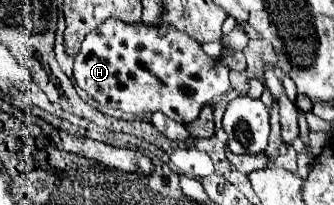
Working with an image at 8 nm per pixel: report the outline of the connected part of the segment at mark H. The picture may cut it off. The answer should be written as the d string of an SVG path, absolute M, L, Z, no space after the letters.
M106 20L100 28L92 30L74 58L74 78L76 84L88 92L94 100L98 100L104 106L118 108L122 112L130 114L140 114L140 112L164 112L170 120L190 124L198 118L200 110L210 104L214 98L222 96L228 92L230 82L228 82L228 66L222 64L220 60L208 58L200 44L192 40L188 34L182 34L174 28L168 28L168 32L158 36L156 24L148 26L144 22L134 22L126 24L120 20Z

